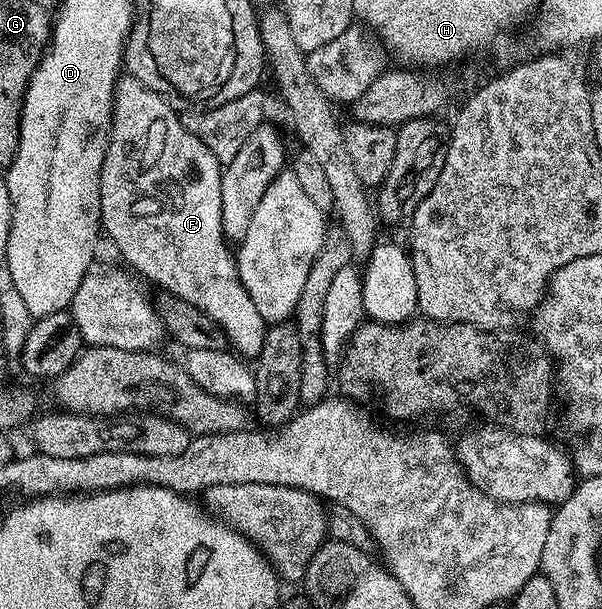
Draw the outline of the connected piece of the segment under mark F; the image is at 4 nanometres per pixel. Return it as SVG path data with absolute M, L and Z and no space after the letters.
M119 77L114 90L110 139L100 172L100 212L105 237L114 241L115 248L122 253L121 261L135 275L141 276L147 283L155 282L159 291L174 294L180 300L200 308L200 312L216 320L218 327L226 333L229 345L243 359L254 360L264 344L268 324L260 312L256 312L252 298L242 287L235 255L229 250L228 239L222 232L222 171L223 167L216 156L212 156L210 149L195 134L186 130L179 111L169 106L156 92L140 84L140 80Z

